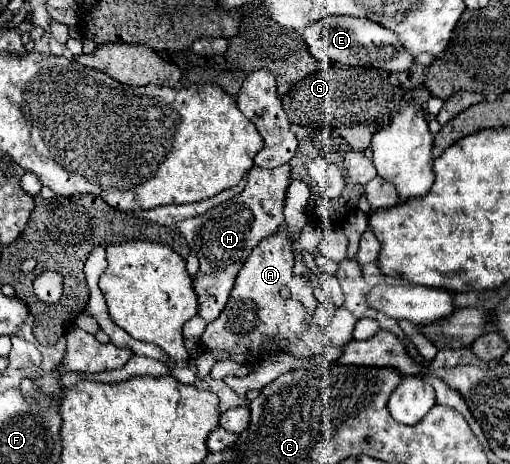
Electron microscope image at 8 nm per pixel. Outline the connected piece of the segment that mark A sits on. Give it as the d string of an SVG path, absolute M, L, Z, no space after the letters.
M282 229L256 245L240 269L220 317L212 321L200 337L206 349L226 351L230 353L230 361L248 365L256 365L262 357L272 353L272 347L266 347L268 343L274 343L274 351L294 357L310 357L326 351L330 341L324 329L314 323L316 299L310 281L302 275L294 275L290 245Z

